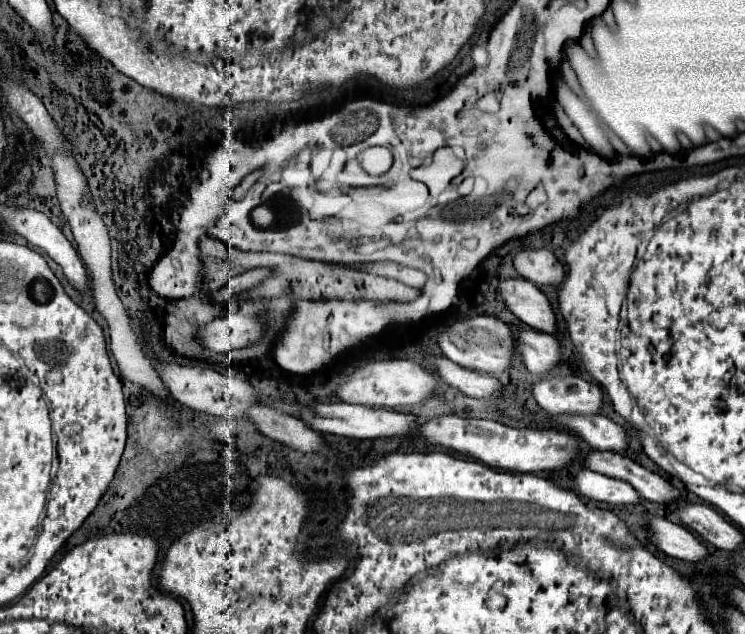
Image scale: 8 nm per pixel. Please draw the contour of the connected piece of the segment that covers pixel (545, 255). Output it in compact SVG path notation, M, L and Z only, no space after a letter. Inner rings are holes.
M523 250L515 258L515 270L537 286L559 286L565 280L565 268L547 250Z

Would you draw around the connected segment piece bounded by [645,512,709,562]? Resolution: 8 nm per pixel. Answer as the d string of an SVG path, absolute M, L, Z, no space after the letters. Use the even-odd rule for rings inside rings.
M645 514L645 518L651 524L651 534L659 546L659 550L663 550L667 556L685 560L685 562L703 562L709 558L709 550L703 542L699 542L695 538L693 532L689 532L687 528L669 522L667 518L659 518L653 514Z

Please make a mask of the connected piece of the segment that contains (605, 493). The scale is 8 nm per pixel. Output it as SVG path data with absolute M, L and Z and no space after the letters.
M581 470L575 476L575 484L581 496L597 500L597 502L607 502L613 506L629 506L629 504L641 504L641 496L637 490L619 478L611 478L605 474L597 474L591 470Z

